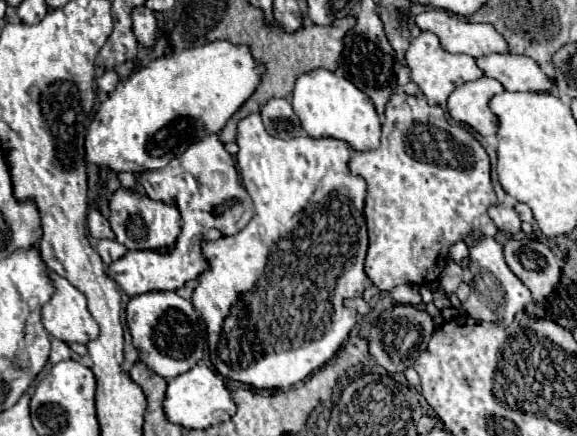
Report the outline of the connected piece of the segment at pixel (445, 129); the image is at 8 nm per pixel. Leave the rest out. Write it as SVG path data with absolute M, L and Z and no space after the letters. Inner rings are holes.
M395 91L385 109L381 145L373 151L353 153L349 161L351 175L359 175L367 183L365 223L369 233L369 249L365 257L365 273L381 291L391 291L397 285L423 285L439 279L447 265L447 251L455 241L461 241L471 231L495 237L497 227L489 219L487 209L497 203L491 187L491 165L485 149L463 127L447 121L441 107L431 107L419 93L415 97Z

